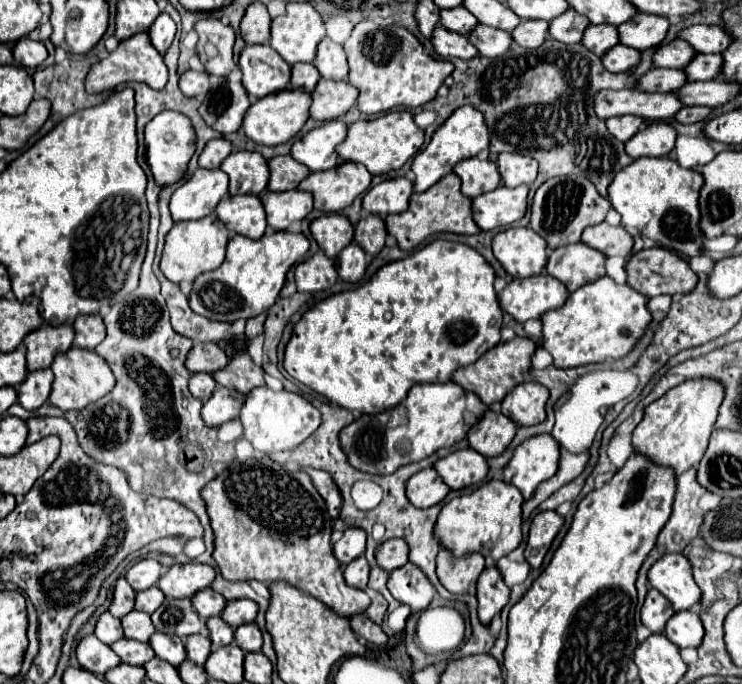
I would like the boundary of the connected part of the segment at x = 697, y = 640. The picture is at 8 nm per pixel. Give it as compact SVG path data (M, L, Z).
M682 611L682 613L674 613L674 617L666 625L664 635L680 649L700 647L704 639L704 627L696 613Z

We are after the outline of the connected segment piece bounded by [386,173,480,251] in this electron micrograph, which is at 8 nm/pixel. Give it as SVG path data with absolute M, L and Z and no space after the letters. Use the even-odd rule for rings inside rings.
M450 173L444 179L440 179L434 187L430 187L426 193L414 193L410 199L410 207L404 213L386 217L386 229L390 235L396 237L400 249L412 251L428 235L434 235L434 233L444 233L444 231L460 233L460 235L480 233L480 227L472 219L472 199L462 195L460 185L462 181L458 179L458 175Z

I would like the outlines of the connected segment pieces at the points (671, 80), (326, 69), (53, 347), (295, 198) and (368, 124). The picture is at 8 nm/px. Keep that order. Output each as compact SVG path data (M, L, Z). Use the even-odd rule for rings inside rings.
M648 69L636 83L638 89L650 93L670 93L686 83L682 69Z
M324 37L320 41L314 65L318 67L318 71L324 79L346 79L346 75L350 71L342 45L334 43L330 37Z
M70 323L40 329L26 335L24 345L28 349L28 371L48 369L56 355L66 353L74 345L74 327Z
M292 189L282 193L264 193L262 203L266 209L268 225L274 231L284 231L294 221L302 221L312 211L312 195L308 191Z
M392 111L376 119L356 121L348 127L348 137L338 145L338 155L344 161L354 161L366 165L372 175L384 175L388 171L400 169L424 143L424 131L414 123L410 111Z

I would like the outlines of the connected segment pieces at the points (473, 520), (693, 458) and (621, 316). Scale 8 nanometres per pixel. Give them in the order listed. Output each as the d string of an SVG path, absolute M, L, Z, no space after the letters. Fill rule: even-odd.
M492 479L476 491L448 501L438 515L434 537L438 537L438 543L454 557L480 553L498 561L522 543L522 503L522 493L516 487Z
M714 379L684 381L682 385L670 389L664 397L660 397L650 407L646 407L644 419L640 421L640 425L632 433L632 447L634 447L634 451L644 455L644 457L648 457L656 465L670 467L676 477L682 475L682 471L688 471L690 467L696 467L700 463L706 447L708 447L708 437L710 437L712 427L716 423L718 407L720 407L722 399L724 399L724 387L718 381L714 381Z
M600 277L570 293L560 309L542 315L542 347L554 357L556 367L578 367L588 363L612 363L628 355L646 333L652 313L646 297L628 283L620 285L610 277Z

